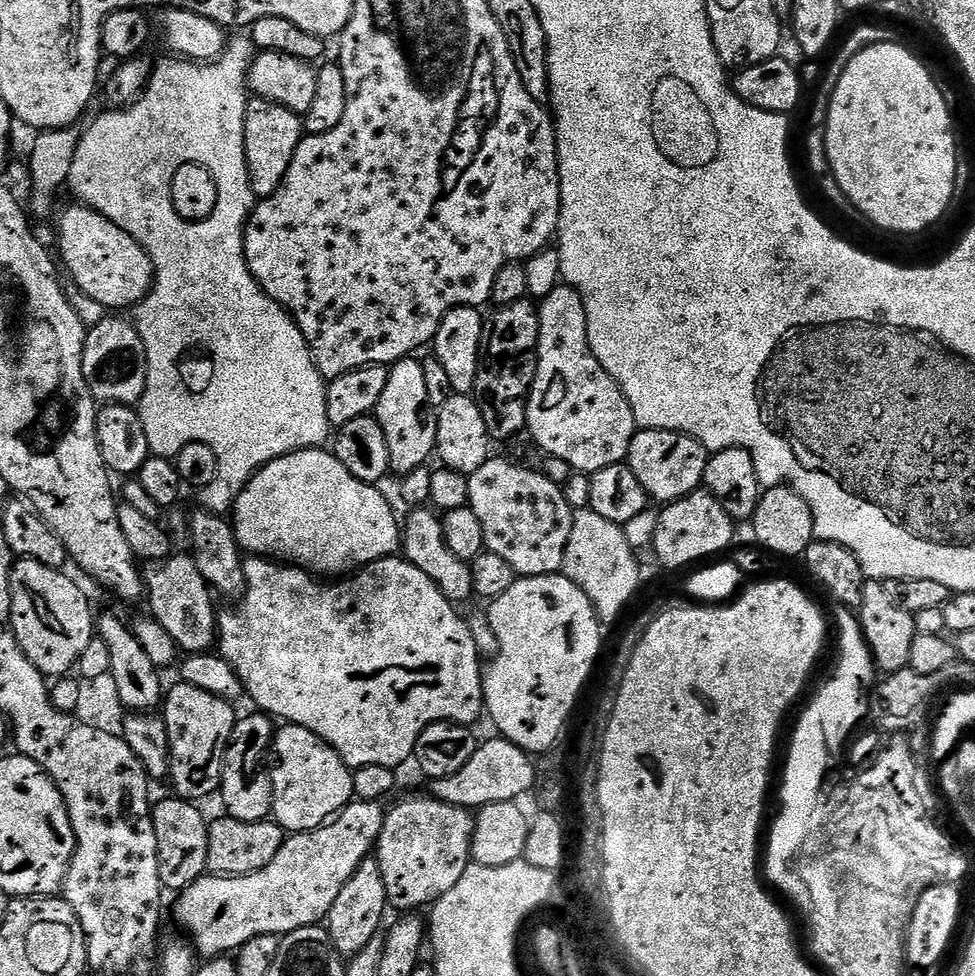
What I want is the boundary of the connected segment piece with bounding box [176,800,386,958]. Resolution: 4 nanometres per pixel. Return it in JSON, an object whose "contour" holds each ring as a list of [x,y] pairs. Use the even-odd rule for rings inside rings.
{"contour":[[[356,800],[343,808],[339,816],[324,827],[315,828],[312,832],[289,835],[278,850],[278,854],[274,854],[274,862],[270,862],[270,866],[254,874],[249,876],[205,874],[199,880],[195,880],[189,888],[183,889],[177,895],[180,897],[176,900],[176,920],[180,923],[181,930],[192,939],[191,947],[201,957],[220,958],[243,948],[244,944],[255,936],[283,937],[286,932],[319,925],[327,917],[330,906],[334,906],[334,898],[342,894],[342,886],[350,882],[360,863],[369,859],[371,852],[368,851],[371,848],[373,851],[377,847],[385,815],[386,808],[383,803]]]}

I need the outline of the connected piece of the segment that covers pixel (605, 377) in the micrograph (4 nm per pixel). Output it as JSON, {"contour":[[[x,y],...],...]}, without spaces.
{"contour":[[[561,286],[552,291],[545,300],[539,301],[540,333],[536,351],[536,377],[528,395],[527,435],[536,439],[536,444],[544,452],[549,452],[556,460],[569,464],[569,469],[577,472],[593,473],[606,466],[614,466],[627,461],[630,442],[638,431],[636,419],[630,410],[630,402],[622,394],[618,382],[598,362],[588,337],[586,306],[578,290]]]}

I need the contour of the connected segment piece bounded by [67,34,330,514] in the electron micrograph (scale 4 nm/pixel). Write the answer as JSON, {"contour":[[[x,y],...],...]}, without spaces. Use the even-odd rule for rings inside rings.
{"contour":[[[236,34],[227,41],[224,53],[217,60],[201,62],[183,58],[168,58],[158,63],[152,69],[152,76],[148,80],[148,87],[141,94],[140,99],[126,108],[112,108],[104,110],[100,117],[87,129],[83,129],[78,150],[74,154],[74,166],[70,166],[70,178],[67,187],[72,188],[75,199],[85,208],[93,208],[101,212],[114,226],[126,230],[130,238],[134,238],[143,248],[147,248],[148,256],[152,259],[154,279],[152,290],[145,300],[140,301],[138,313],[138,327],[140,337],[144,343],[144,352],[148,356],[148,373],[146,374],[146,390],[140,399],[138,411],[140,421],[146,430],[149,453],[165,458],[174,458],[188,444],[202,442],[214,450],[214,458],[218,458],[218,474],[214,474],[214,482],[210,486],[199,489],[199,507],[206,512],[231,513],[238,494],[242,494],[244,487],[259,468],[266,467],[270,461],[291,452],[298,452],[302,448],[318,448],[327,445],[330,440],[330,425],[326,414],[326,387],[325,377],[316,369],[312,351],[308,349],[306,338],[302,330],[292,321],[288,311],[281,304],[274,302],[260,288],[260,283],[250,274],[248,263],[244,257],[244,227],[248,224],[248,215],[251,214],[258,198],[250,186],[250,174],[246,166],[246,146],[244,145],[244,119],[250,99],[248,87],[248,69],[252,67],[254,59],[254,45],[247,35]],[[187,164],[201,164],[210,174],[216,176],[218,186],[218,206],[214,214],[205,220],[191,221],[182,219],[172,205],[172,183],[174,174]]]}

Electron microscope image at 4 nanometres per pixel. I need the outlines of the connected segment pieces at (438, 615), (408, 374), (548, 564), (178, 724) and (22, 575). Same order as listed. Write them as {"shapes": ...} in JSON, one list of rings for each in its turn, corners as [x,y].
{"shapes":[[[[399,555],[387,556],[384,560],[375,560],[373,564],[367,564],[366,567],[359,569],[355,574],[349,575],[347,578],[341,579],[339,582],[321,582],[317,577],[302,571],[301,568],[294,568],[285,566],[280,562],[273,562],[271,559],[262,556],[252,556],[245,559],[244,574],[246,576],[246,584],[244,586],[244,594],[239,601],[240,608],[236,608],[233,612],[221,611],[218,616],[218,652],[224,657],[226,662],[230,662],[230,666],[238,674],[238,678],[244,684],[244,692],[249,696],[254,703],[257,704],[261,713],[267,714],[269,717],[275,718],[280,722],[287,722],[289,724],[297,724],[306,730],[310,730],[318,738],[322,738],[325,744],[329,744],[333,750],[344,759],[345,764],[349,768],[355,770],[362,766],[386,766],[387,768],[396,770],[399,769],[399,764],[404,764],[413,759],[416,743],[422,734],[422,730],[426,730],[426,726],[431,724],[438,724],[441,722],[451,722],[453,724],[463,724],[465,726],[475,725],[475,720],[482,716],[485,711],[484,707],[484,678],[482,675],[482,661],[478,650],[474,646],[474,638],[468,629],[468,621],[462,615],[459,616],[457,605],[446,598],[446,594],[442,594],[442,590],[438,590],[438,586],[430,578],[426,578],[426,574],[422,574],[422,570],[418,570],[418,566],[414,566],[408,560],[401,558]]],[[[409,358],[391,365],[388,381],[386,382],[386,390],[382,390],[382,398],[378,402],[374,415],[378,423],[382,426],[382,434],[386,434],[386,446],[390,446],[390,469],[393,473],[397,472],[397,477],[402,478],[406,474],[410,474],[410,470],[418,470],[419,468],[425,467],[429,463],[428,459],[433,459],[436,450],[436,412],[426,398],[426,381],[422,374],[422,363],[419,359]]],[[[490,458],[468,477],[468,507],[474,510],[474,515],[482,526],[485,549],[501,556],[509,566],[514,566],[517,577],[557,575],[564,567],[566,542],[570,542],[574,511],[570,502],[566,502],[563,487],[532,468],[523,468],[520,464],[496,459]]],[[[176,682],[173,688],[169,687],[166,692],[166,699],[162,704],[162,719],[166,727],[168,727],[168,776],[170,781],[172,780],[172,788],[177,797],[181,800],[190,800],[193,802],[200,802],[203,798],[204,792],[215,793],[220,787],[220,776],[224,772],[224,755],[228,749],[228,743],[232,737],[232,731],[236,725],[238,719],[238,712],[235,712],[233,705],[229,701],[218,698],[214,694],[210,694],[206,690],[198,690],[198,686],[190,686],[189,684],[183,682]]],[[[17,559],[12,577],[10,578],[10,598],[12,599],[12,632],[16,635],[17,642],[22,646],[26,658],[38,666],[48,678],[64,678],[68,672],[79,665],[82,650],[90,646],[94,639],[94,616],[92,608],[84,597],[84,592],[67,576],[67,571],[50,566],[42,566],[37,560]]]]}

